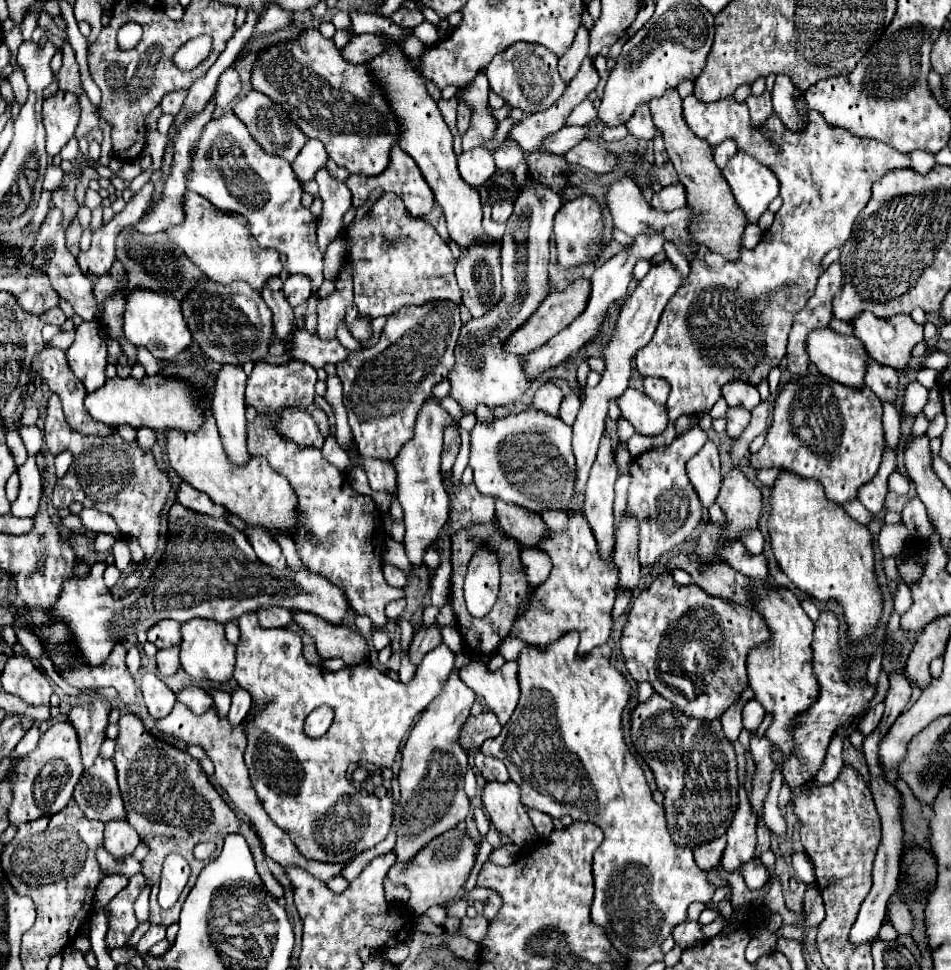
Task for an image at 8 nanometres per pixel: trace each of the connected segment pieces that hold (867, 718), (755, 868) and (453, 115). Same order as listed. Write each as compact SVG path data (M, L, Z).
M883 702L875 704L875 708L871 708L871 710L861 718L861 722L859 722L859 730L863 732L863 736L867 736L869 732L873 732L873 730L877 728L881 716L883 716Z
M757 858L751 860L751 864L747 862L745 868L741 868L741 874L745 878L745 884L751 888L751 890L759 890L763 886L763 866Z
M453 96L453 98L449 98L449 100L439 100L437 102L437 106L439 106L439 110L441 110L441 114L445 116L445 124L451 128L451 130L455 130L455 120L457 120L457 98Z

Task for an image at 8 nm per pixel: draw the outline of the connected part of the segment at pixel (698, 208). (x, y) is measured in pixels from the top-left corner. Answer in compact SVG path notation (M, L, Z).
M677 90L665 92L661 98L655 98L649 102L653 122L657 128L663 130L665 136L665 148L669 154L669 160L673 162L679 182L687 190L687 206L695 216L691 216L691 244L705 244L713 252L723 252L725 258L735 260L741 250L741 234L747 226L747 218L743 216L743 210L735 204L735 198L723 180L721 170L713 162L713 150L705 140L699 140L685 124L683 110L681 110L681 96Z

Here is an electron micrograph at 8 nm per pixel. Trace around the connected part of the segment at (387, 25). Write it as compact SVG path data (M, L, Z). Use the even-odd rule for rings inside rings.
M355 12L351 14L351 28L355 34L365 34L365 32L383 32L385 36L391 36L393 40L397 40L399 44L405 40L405 36L411 34L411 30L407 28L399 28L397 24L391 24L389 18L381 18L381 16L373 16L373 14L363 14L363 12Z

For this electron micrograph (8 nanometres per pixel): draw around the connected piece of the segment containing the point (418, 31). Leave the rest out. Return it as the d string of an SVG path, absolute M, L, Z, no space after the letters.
M423 22L421 26L415 26L413 28L413 34L421 40L421 42L437 42L439 40L439 34L437 34L437 28L431 24L431 22Z

